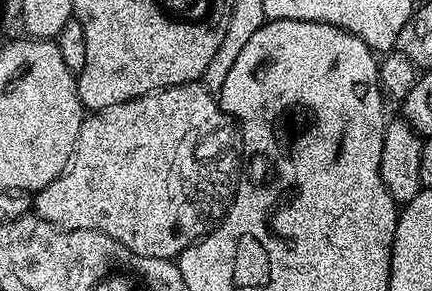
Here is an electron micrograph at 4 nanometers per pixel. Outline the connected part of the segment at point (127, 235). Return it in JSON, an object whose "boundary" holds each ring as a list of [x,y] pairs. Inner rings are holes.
{"boundary":[[[200,82],[184,83],[174,87],[164,87],[146,95],[135,97],[131,101],[123,101],[119,105],[111,105],[111,109],[94,111],[86,114],[81,121],[79,137],[75,141],[73,155],[69,159],[69,166],[64,173],[51,185],[33,195],[32,210],[43,221],[51,221],[56,227],[65,231],[75,229],[91,229],[111,237],[115,242],[123,244],[133,255],[143,257],[163,257],[176,260],[177,256],[185,251],[192,243],[196,243],[202,235],[208,235],[225,217],[230,204],[233,202],[237,177],[239,174],[239,127],[236,122],[222,109],[214,92],[208,91]]]}

